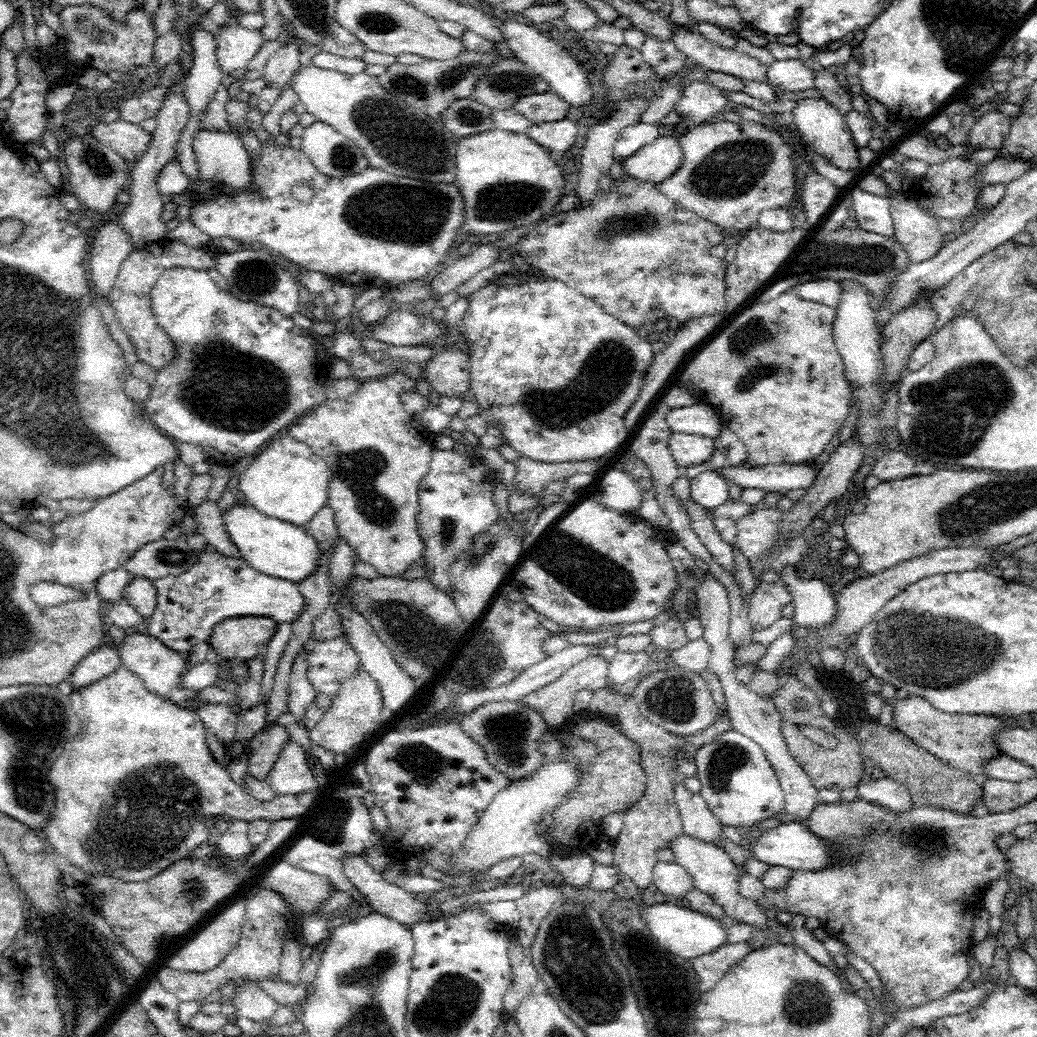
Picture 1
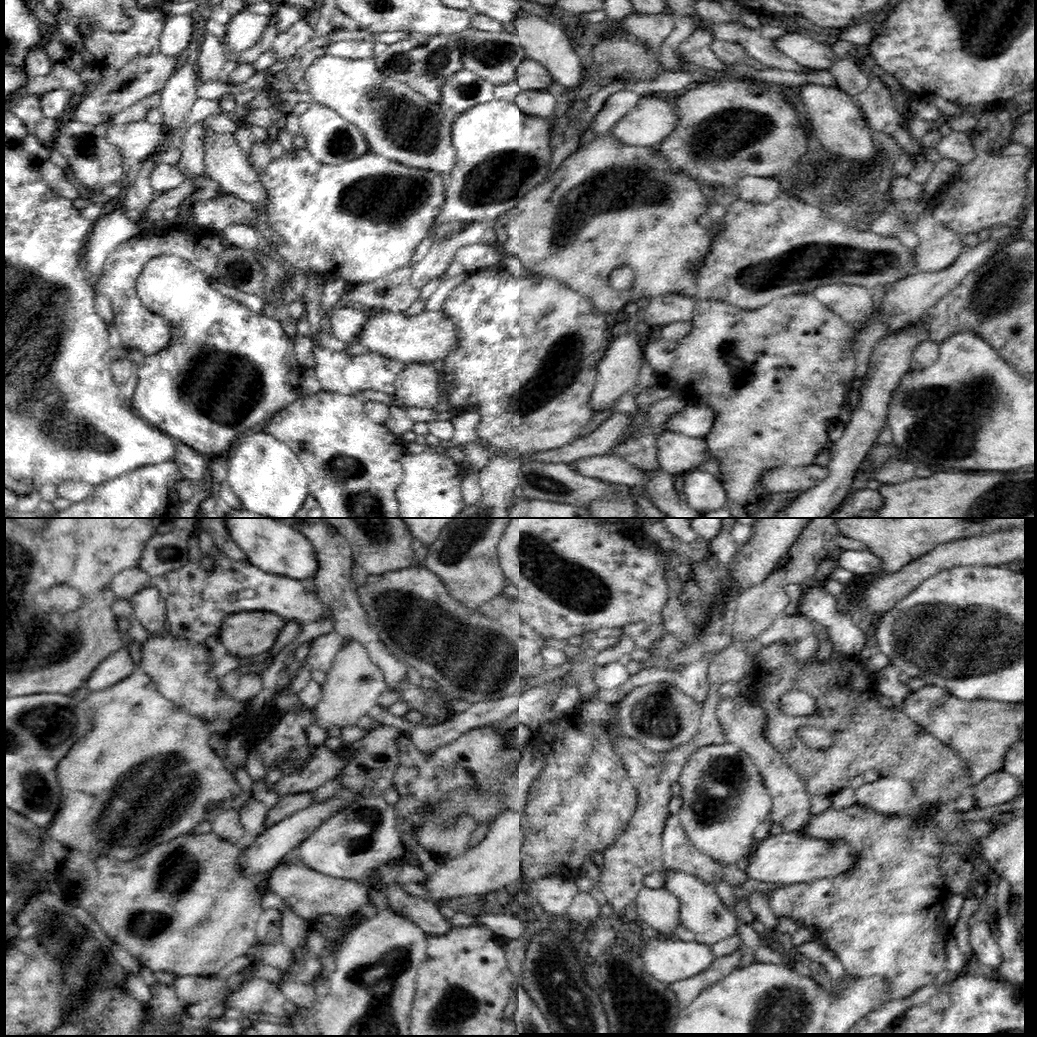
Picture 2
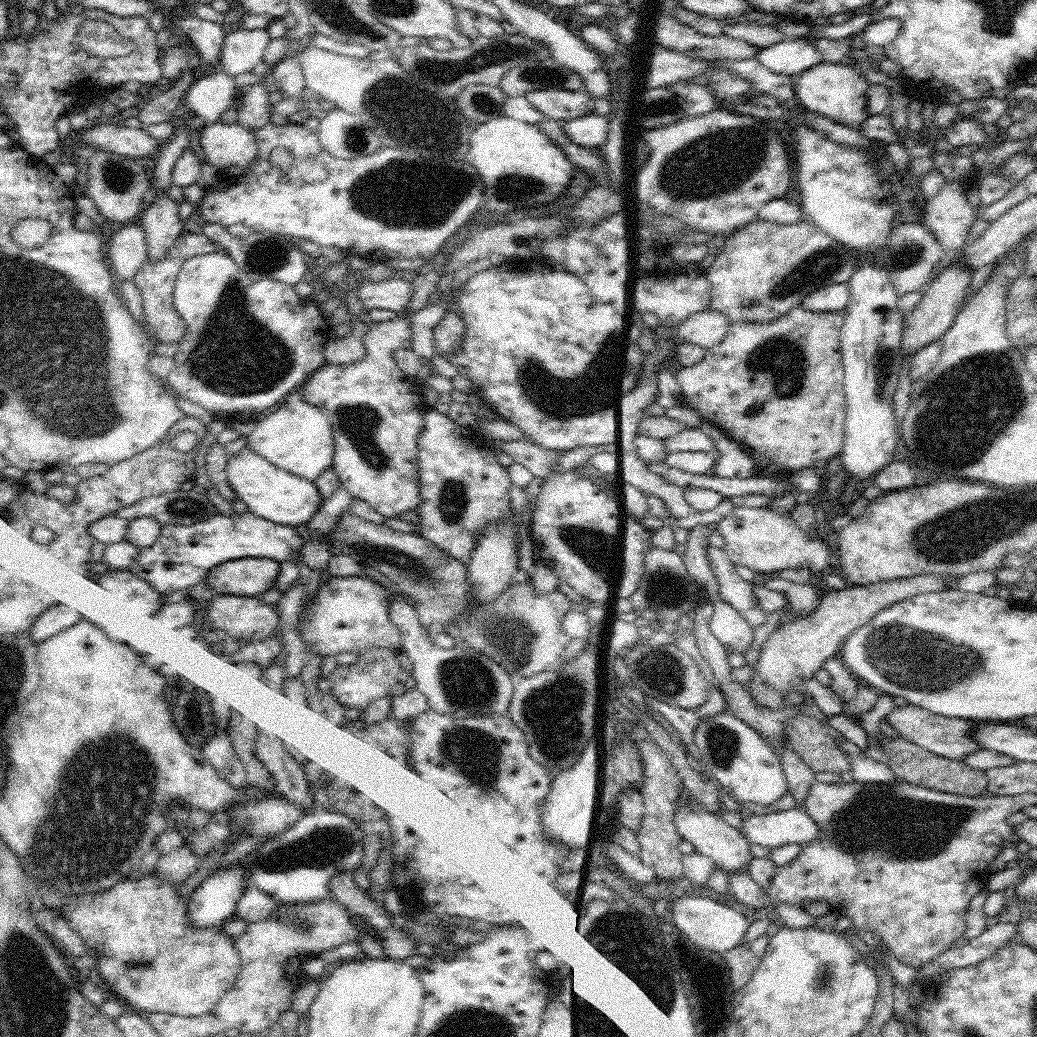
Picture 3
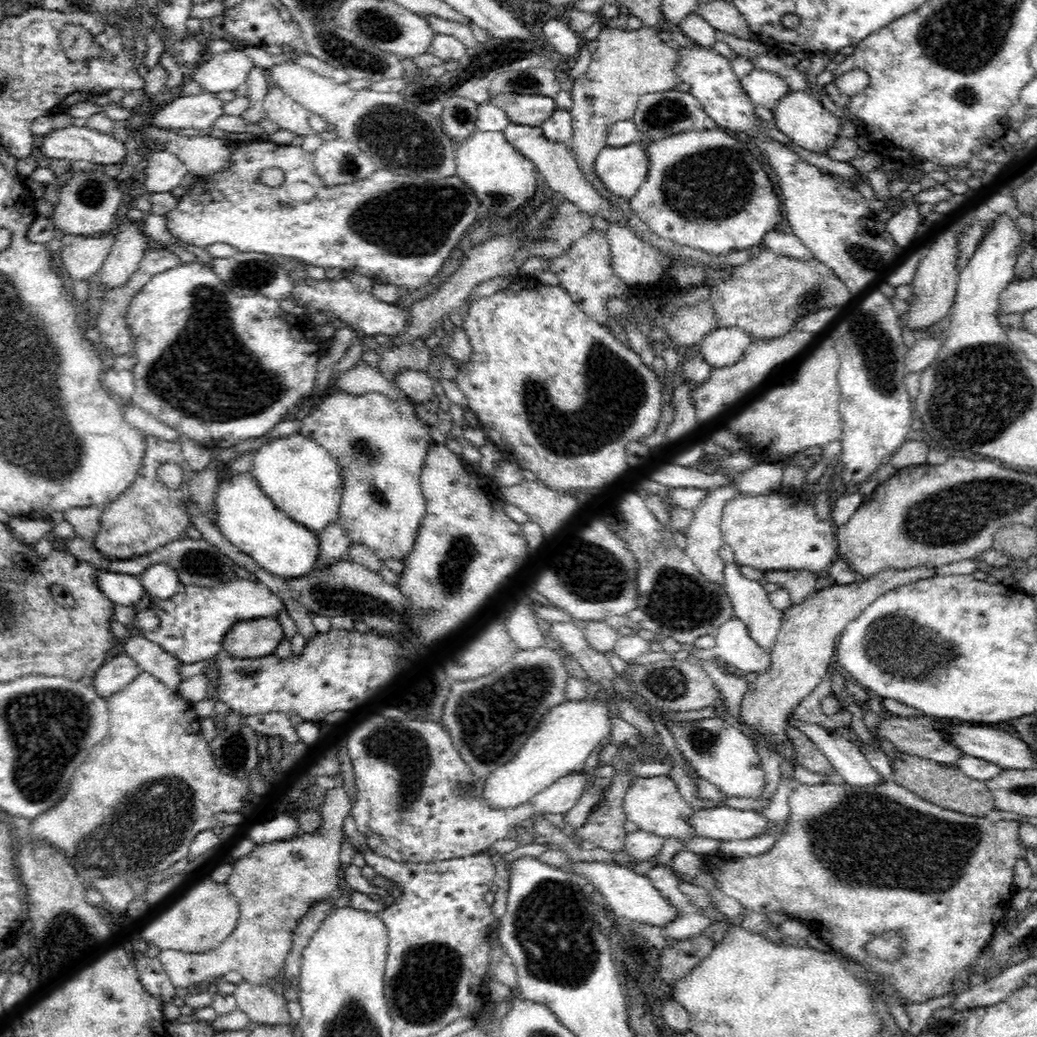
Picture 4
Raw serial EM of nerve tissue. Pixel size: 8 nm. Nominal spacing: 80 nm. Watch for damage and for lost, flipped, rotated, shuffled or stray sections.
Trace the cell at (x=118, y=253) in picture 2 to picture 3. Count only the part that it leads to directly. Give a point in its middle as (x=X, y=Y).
(x=156, y=282)

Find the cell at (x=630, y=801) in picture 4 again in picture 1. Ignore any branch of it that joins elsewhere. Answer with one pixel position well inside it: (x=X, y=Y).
(x=714, y=872)

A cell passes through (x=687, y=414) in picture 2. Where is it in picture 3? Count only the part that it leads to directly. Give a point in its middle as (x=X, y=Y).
(x=692, y=440)

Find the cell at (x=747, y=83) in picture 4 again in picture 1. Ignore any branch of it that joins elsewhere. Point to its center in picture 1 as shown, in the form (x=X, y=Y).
(x=788, y=76)

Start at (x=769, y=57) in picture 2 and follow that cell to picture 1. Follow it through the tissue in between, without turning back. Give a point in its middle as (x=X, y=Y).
(x=689, y=41)

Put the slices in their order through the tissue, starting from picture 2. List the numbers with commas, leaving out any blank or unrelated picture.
2, 1, 3, 4

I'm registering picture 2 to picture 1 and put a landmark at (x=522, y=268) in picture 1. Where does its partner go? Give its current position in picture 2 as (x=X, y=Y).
(x=498, y=253)

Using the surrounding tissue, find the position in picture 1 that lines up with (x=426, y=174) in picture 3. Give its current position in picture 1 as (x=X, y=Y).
(x=414, y=194)

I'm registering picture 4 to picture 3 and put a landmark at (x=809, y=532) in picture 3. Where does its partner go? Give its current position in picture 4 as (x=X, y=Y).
(x=813, y=524)

